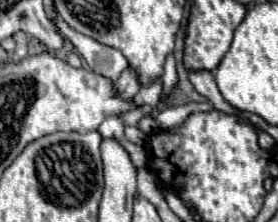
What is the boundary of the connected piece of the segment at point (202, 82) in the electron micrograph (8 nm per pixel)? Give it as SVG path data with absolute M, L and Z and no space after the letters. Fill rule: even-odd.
M189 71L187 75L189 75L189 81L193 83L193 87L195 87L201 95L205 95L205 97L215 105L215 109L225 111L225 113L237 113L237 109L233 109L233 107L221 97L221 93L219 93L219 89L217 89L217 85L215 85L215 77L213 77L211 71Z

